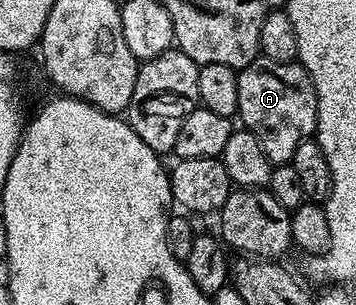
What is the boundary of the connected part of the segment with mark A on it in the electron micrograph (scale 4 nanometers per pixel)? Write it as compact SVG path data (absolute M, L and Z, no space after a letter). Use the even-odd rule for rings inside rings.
M258 57L250 65L239 68L238 71L238 119L241 119L243 130L254 133L258 137L258 145L262 145L262 153L274 165L291 163L298 145L313 138L316 133L316 118L318 117L318 101L312 79L306 69L298 61L272 61Z

